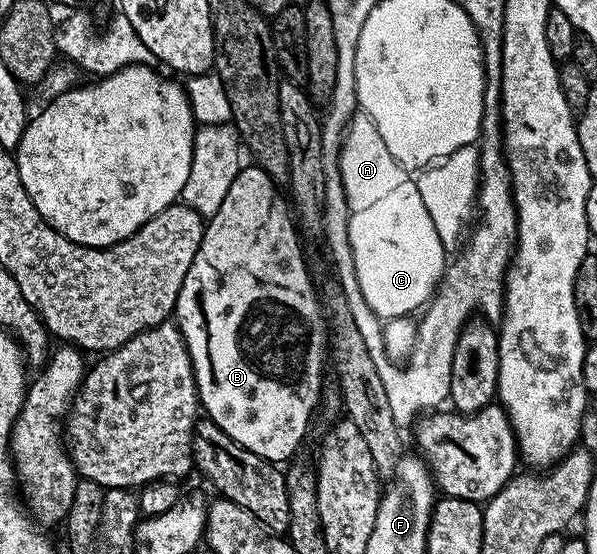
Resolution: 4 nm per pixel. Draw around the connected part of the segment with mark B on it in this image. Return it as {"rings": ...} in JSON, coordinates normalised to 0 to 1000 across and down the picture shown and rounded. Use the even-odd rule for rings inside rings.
{"rings":[[[414,298],[400,307],[382,348],[377,350],[370,374],[345,404],[340,433],[323,464],[323,478],[317,478],[317,493],[310,493],[303,529],[293,545],[290,576],[313,625],[327,675],[327,704],[333,708],[333,726],[345,755],[357,758],[392,800],[417,810],[417,818],[430,818],[430,825],[447,829],[462,839],[474,839],[482,834],[479,829],[499,810],[501,798],[514,778],[521,740],[531,735],[544,704],[541,653],[544,659],[551,648],[551,597],[544,588],[544,569],[538,560],[538,540],[531,531],[529,513],[528,518],[521,513],[521,496],[514,491],[514,475],[508,469],[506,449],[501,448],[504,424],[497,415],[489,375],[481,359],[474,361],[474,352],[467,345],[472,345],[469,332],[454,323],[451,312],[444,312],[437,303]]]}

